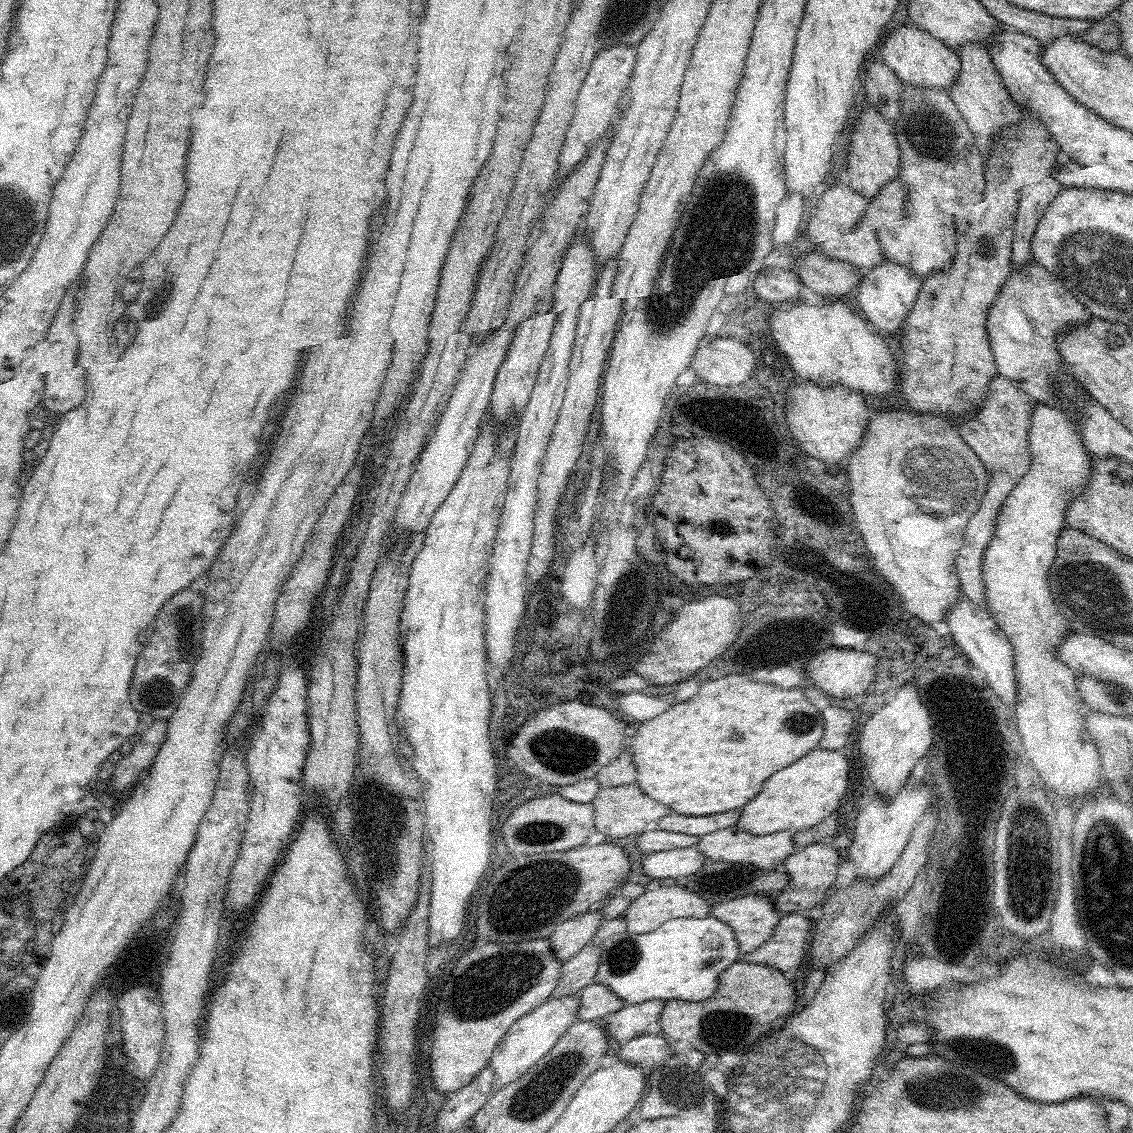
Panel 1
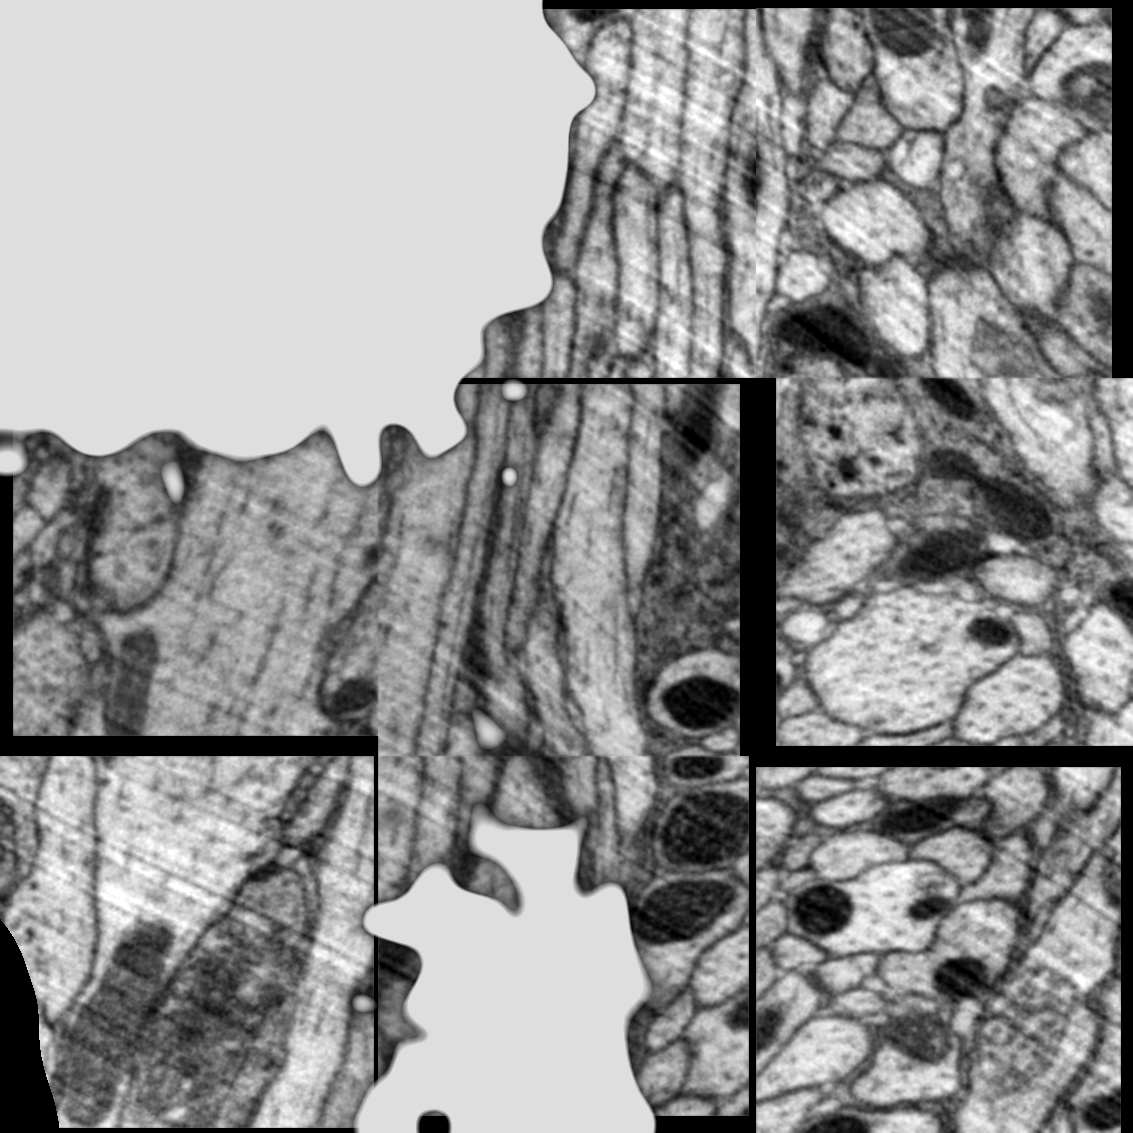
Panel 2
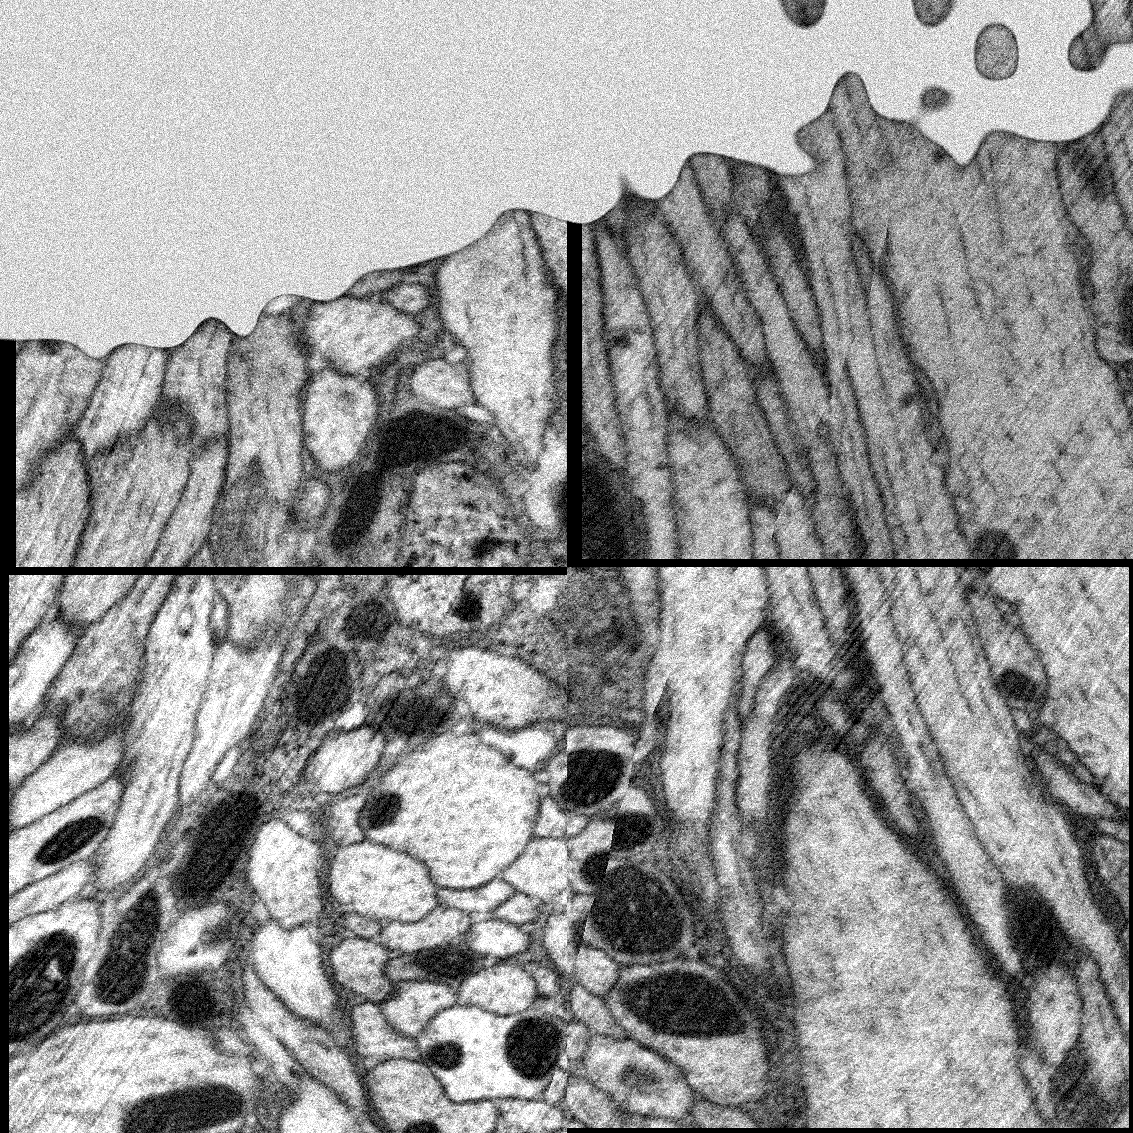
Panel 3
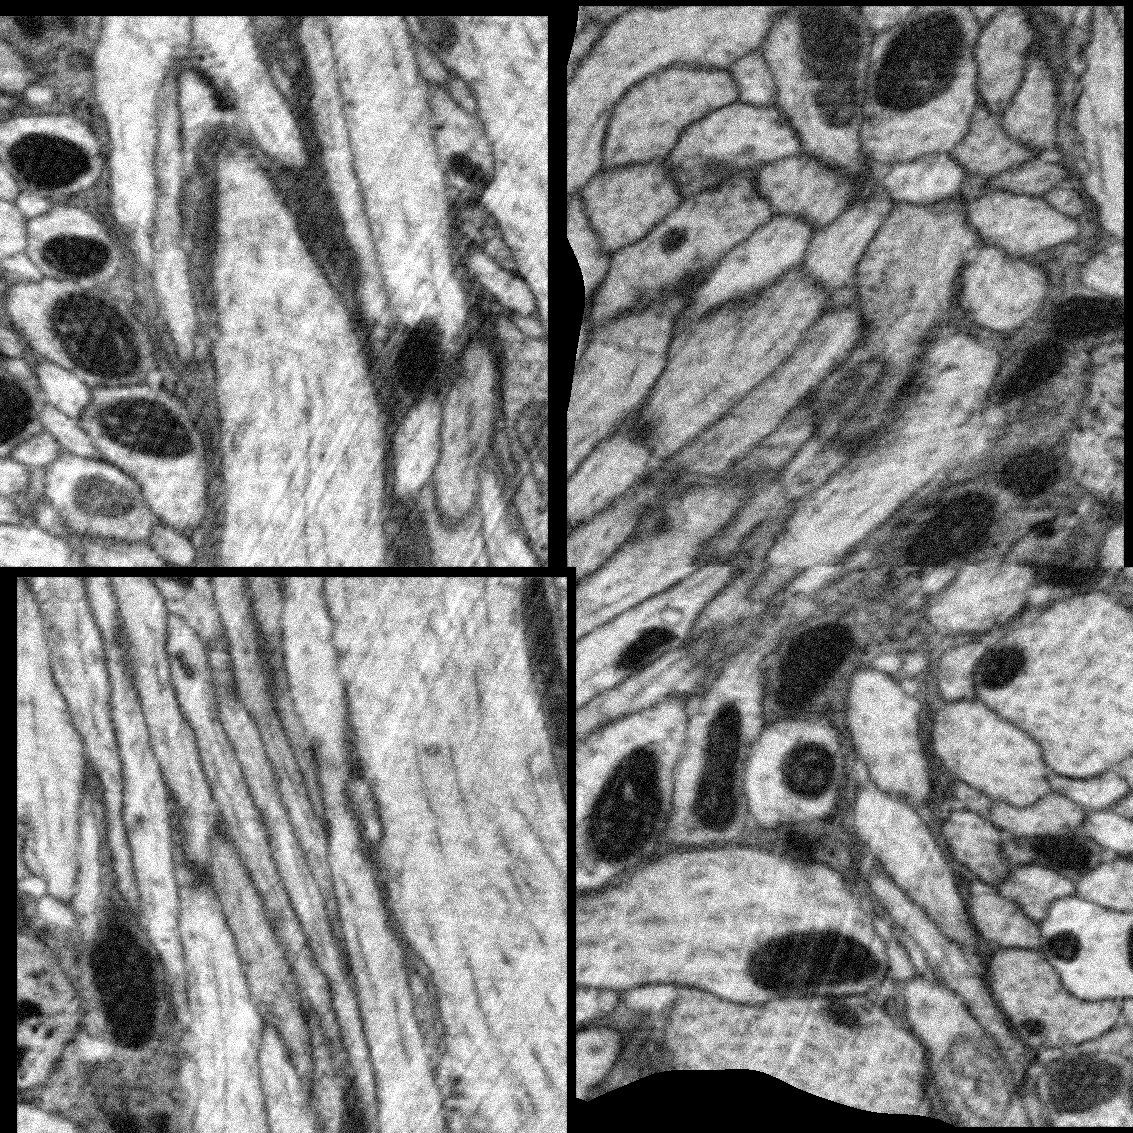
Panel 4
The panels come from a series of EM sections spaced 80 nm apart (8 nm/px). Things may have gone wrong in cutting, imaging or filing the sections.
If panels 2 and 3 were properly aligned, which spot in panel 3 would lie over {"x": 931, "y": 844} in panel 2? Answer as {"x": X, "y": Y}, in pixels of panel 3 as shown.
{"x": 429, "y": 995}

